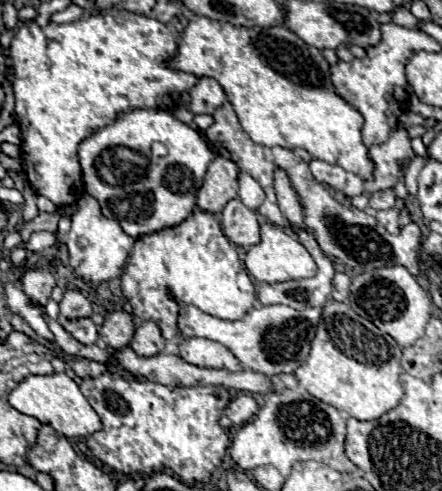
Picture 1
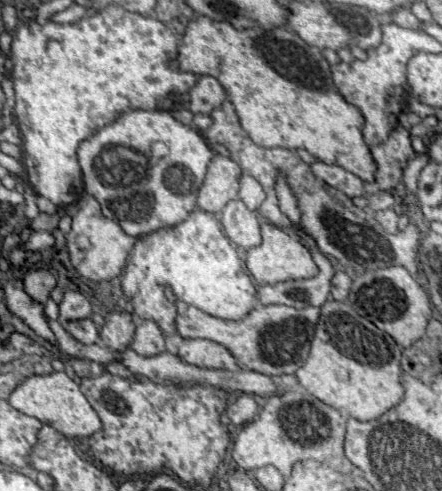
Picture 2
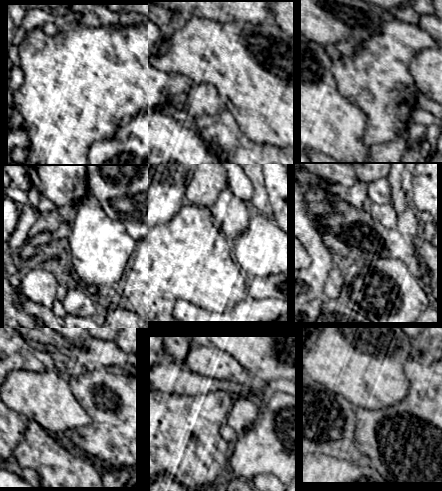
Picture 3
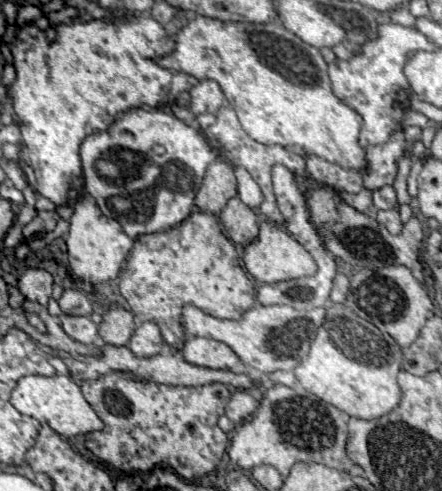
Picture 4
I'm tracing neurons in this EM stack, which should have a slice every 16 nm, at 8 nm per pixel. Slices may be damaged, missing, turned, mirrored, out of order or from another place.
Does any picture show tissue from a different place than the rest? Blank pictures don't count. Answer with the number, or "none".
none

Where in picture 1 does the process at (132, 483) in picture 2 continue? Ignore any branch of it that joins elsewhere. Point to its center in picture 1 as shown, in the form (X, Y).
(131, 487)

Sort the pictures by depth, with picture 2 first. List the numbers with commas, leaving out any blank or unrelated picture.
2, 1, 4, 3

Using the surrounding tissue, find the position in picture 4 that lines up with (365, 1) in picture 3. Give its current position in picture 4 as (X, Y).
(359, 3)

